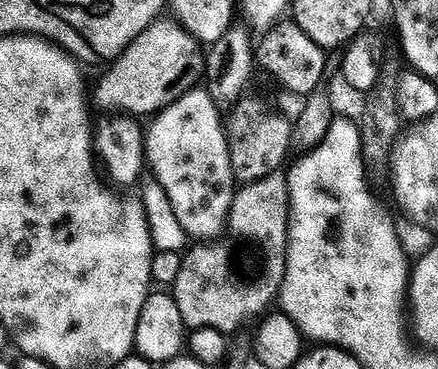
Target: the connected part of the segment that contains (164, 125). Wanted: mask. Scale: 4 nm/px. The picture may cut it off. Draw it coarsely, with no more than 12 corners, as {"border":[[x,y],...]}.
{"border":[[207,89],[151,119],[148,162],[197,243],[229,229],[238,183]]}

